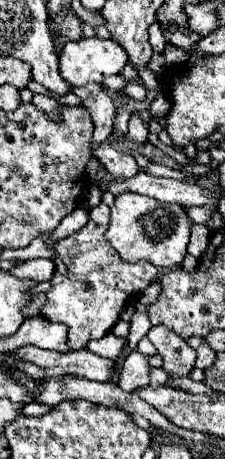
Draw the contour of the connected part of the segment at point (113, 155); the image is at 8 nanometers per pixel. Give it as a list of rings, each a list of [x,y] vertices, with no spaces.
[[[109,141],[99,147],[93,145],[93,155],[105,165],[109,175],[113,175],[115,179],[131,179],[139,173],[139,165],[135,163],[135,159],[131,155],[121,155],[119,151],[111,149]]]

